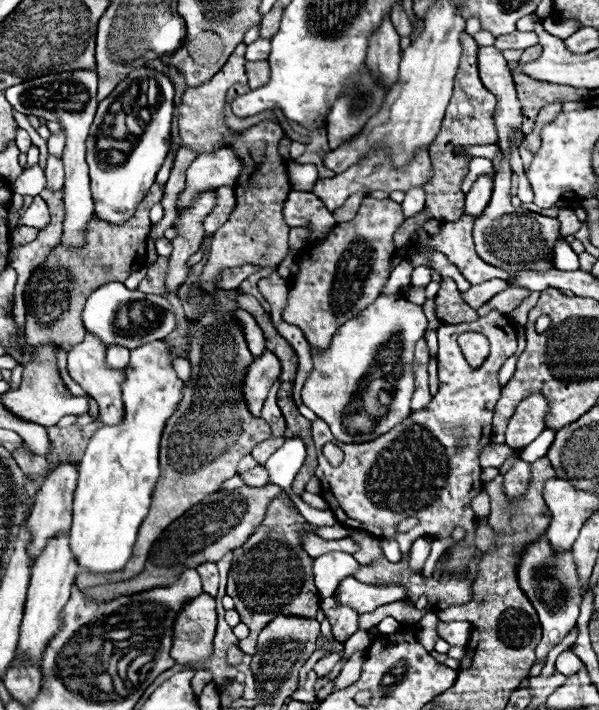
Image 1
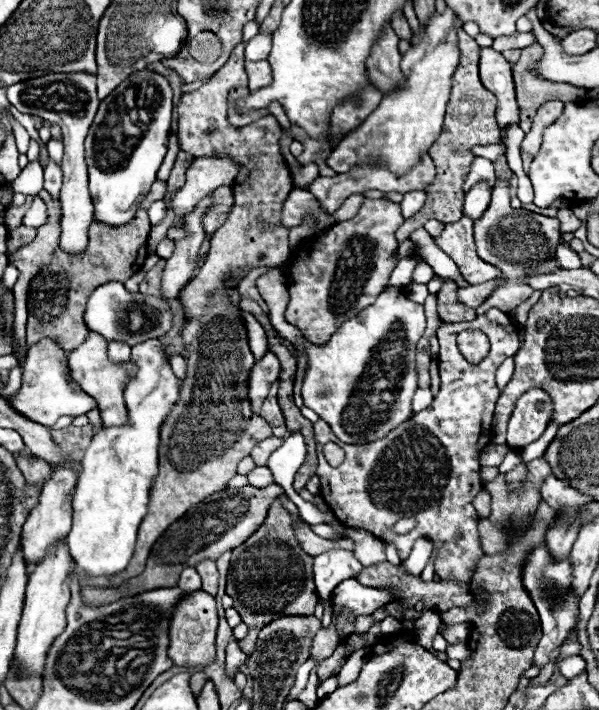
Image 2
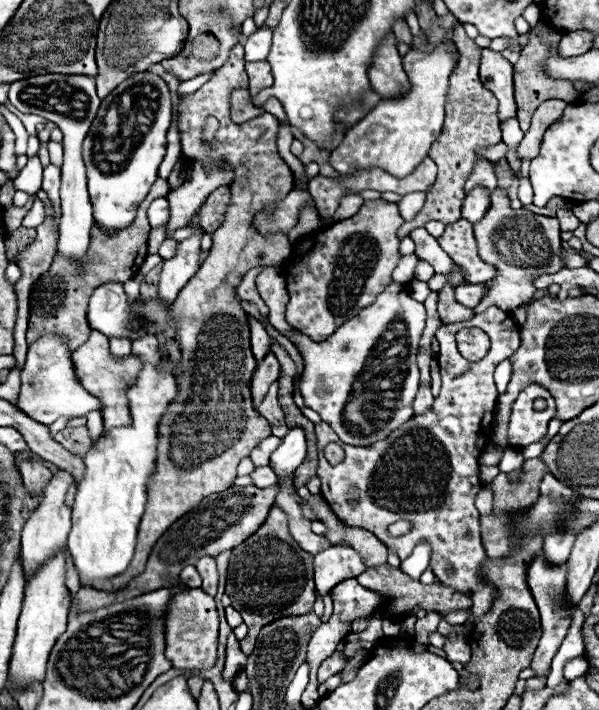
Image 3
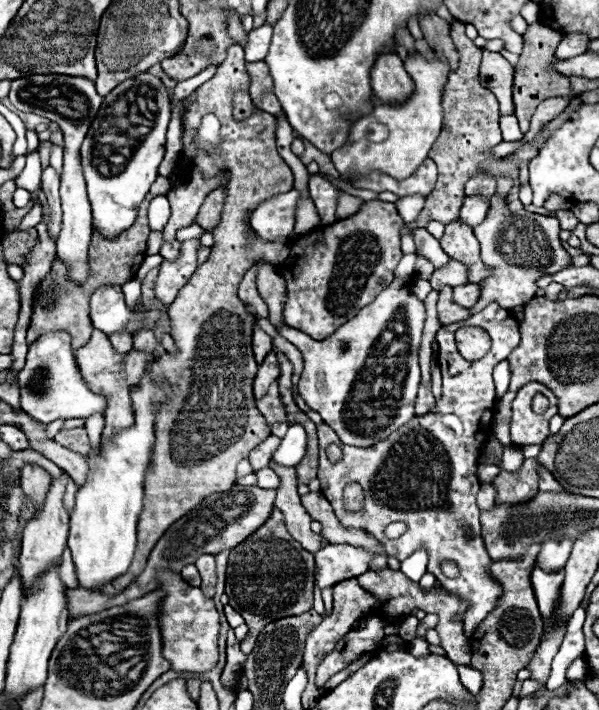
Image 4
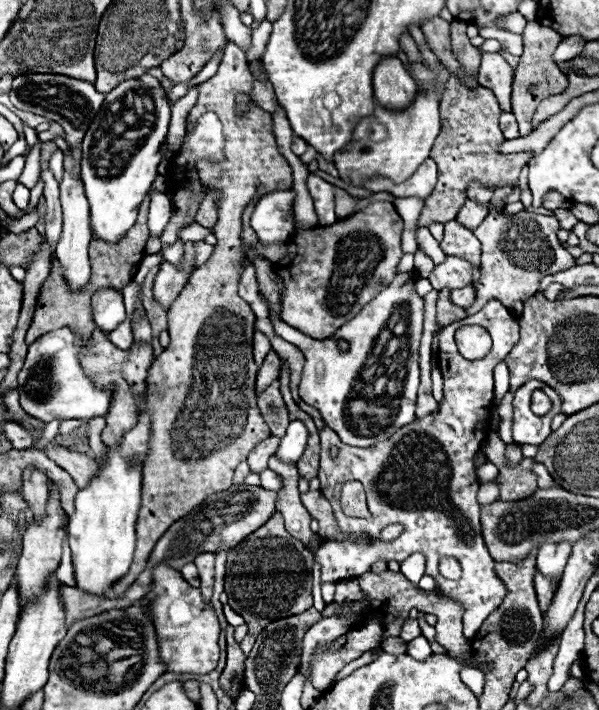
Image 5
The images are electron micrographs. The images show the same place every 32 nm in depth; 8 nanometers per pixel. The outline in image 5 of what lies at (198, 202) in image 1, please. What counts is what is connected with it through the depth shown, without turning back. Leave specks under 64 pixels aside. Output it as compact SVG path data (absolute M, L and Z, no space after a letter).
M184 242L184 258L180 266L174 266L170 262L164 262L160 266L160 272L154 282L154 298L162 304L164 310L170 308L170 304L176 300L184 284L188 284L190 272L196 268L194 264L194 242Z

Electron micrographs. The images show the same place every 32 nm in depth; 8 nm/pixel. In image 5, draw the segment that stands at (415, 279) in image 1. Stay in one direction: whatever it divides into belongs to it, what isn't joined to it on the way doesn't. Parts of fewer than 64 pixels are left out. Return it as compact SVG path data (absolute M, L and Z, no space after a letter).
M420 250L414 256L416 256L416 272L418 272L418 276L420 278L428 278L432 268L434 268L434 262L424 252L420 252Z

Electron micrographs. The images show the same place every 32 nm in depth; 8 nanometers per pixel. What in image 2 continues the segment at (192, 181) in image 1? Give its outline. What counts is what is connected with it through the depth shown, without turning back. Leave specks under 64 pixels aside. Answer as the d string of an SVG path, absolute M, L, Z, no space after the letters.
M230 154L194 158L186 172L186 184L174 194L172 208L176 212L174 226L182 224L182 218L194 210L200 198L214 192L218 186L232 186L238 174L238 164Z

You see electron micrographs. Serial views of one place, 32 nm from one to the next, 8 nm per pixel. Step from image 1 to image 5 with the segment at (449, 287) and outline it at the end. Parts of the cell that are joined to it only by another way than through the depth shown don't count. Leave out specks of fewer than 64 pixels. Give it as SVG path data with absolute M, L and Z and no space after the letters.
M448 288L440 290L440 298L438 298L438 306L436 306L436 310L438 310L438 314L436 314L436 322L438 322L440 328L442 328L442 326L448 326L448 324L452 324L452 322L456 322L456 320L462 320L462 318L468 316L464 308L456 308L456 304L452 304L452 300L450 300L450 290L448 290Z

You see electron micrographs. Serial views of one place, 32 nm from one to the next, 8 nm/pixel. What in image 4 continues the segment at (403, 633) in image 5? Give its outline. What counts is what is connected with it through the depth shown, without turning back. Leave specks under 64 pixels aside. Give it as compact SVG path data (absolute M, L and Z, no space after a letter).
M408 616L402 624L400 624L400 630L398 630L398 636L406 642L414 640L416 638L416 624L418 624L418 618L416 616Z

